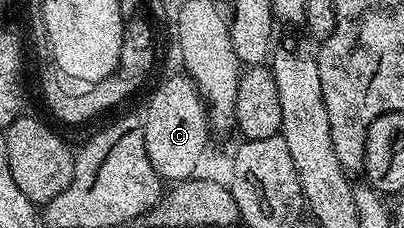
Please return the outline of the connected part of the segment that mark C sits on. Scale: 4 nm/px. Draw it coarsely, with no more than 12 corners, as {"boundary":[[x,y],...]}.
{"boundary":[[166,79],[146,103],[144,149],[164,181],[189,179],[212,131],[198,85]]}

